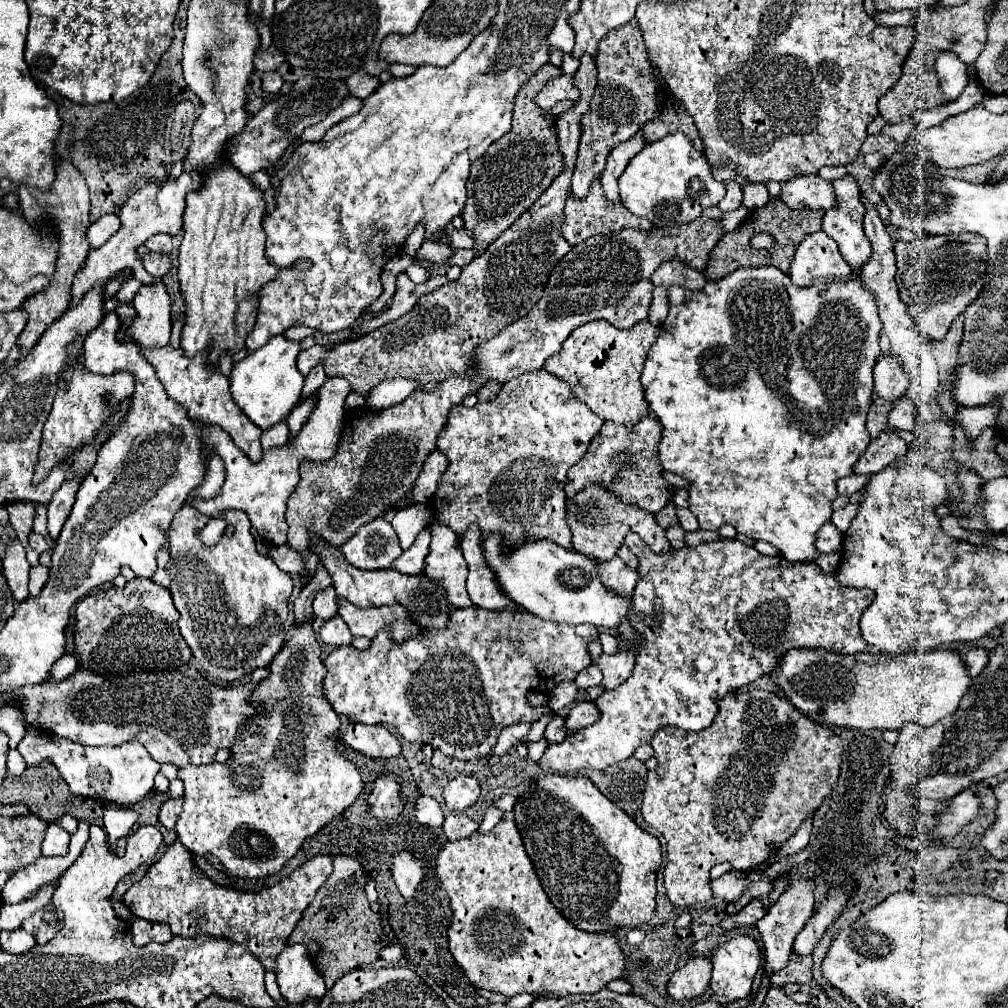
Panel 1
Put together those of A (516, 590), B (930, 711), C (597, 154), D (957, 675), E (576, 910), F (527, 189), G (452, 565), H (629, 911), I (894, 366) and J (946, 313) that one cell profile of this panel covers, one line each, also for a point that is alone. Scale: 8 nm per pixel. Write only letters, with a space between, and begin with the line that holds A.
A
B D
C
E H
F
G
I
J

